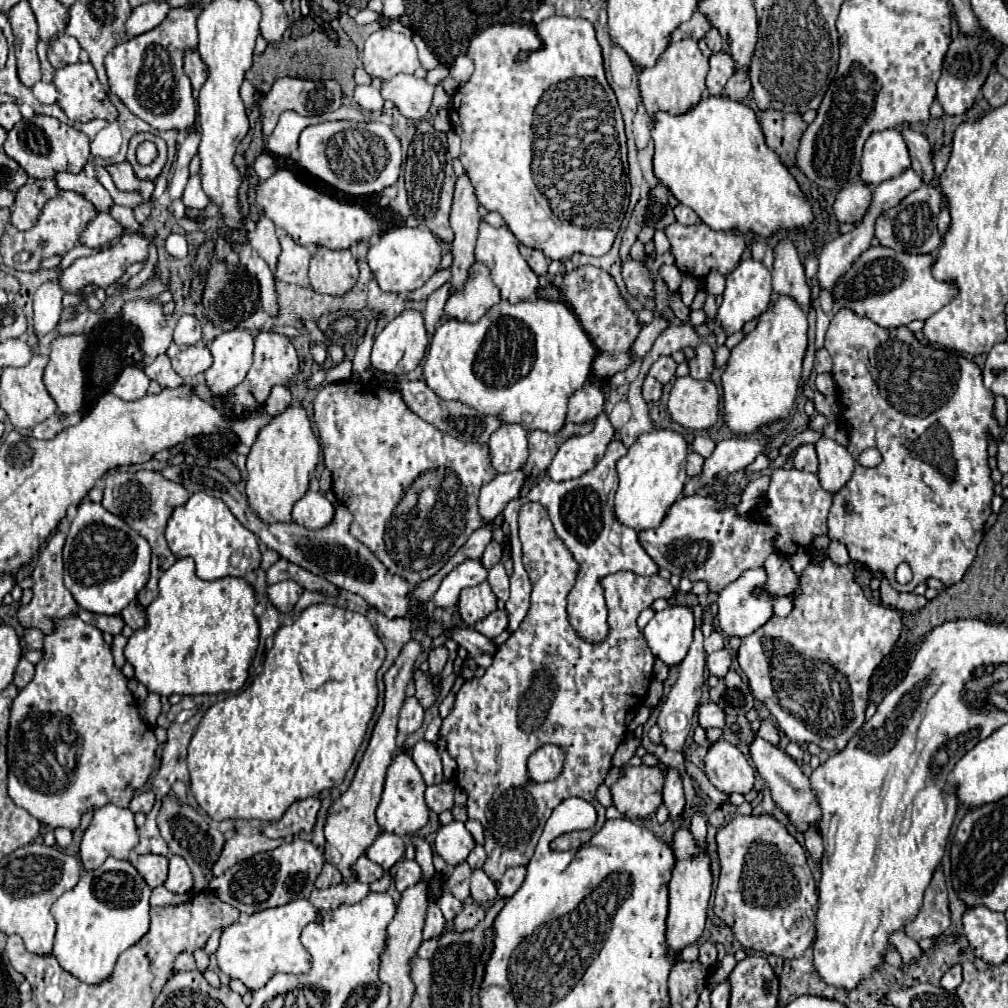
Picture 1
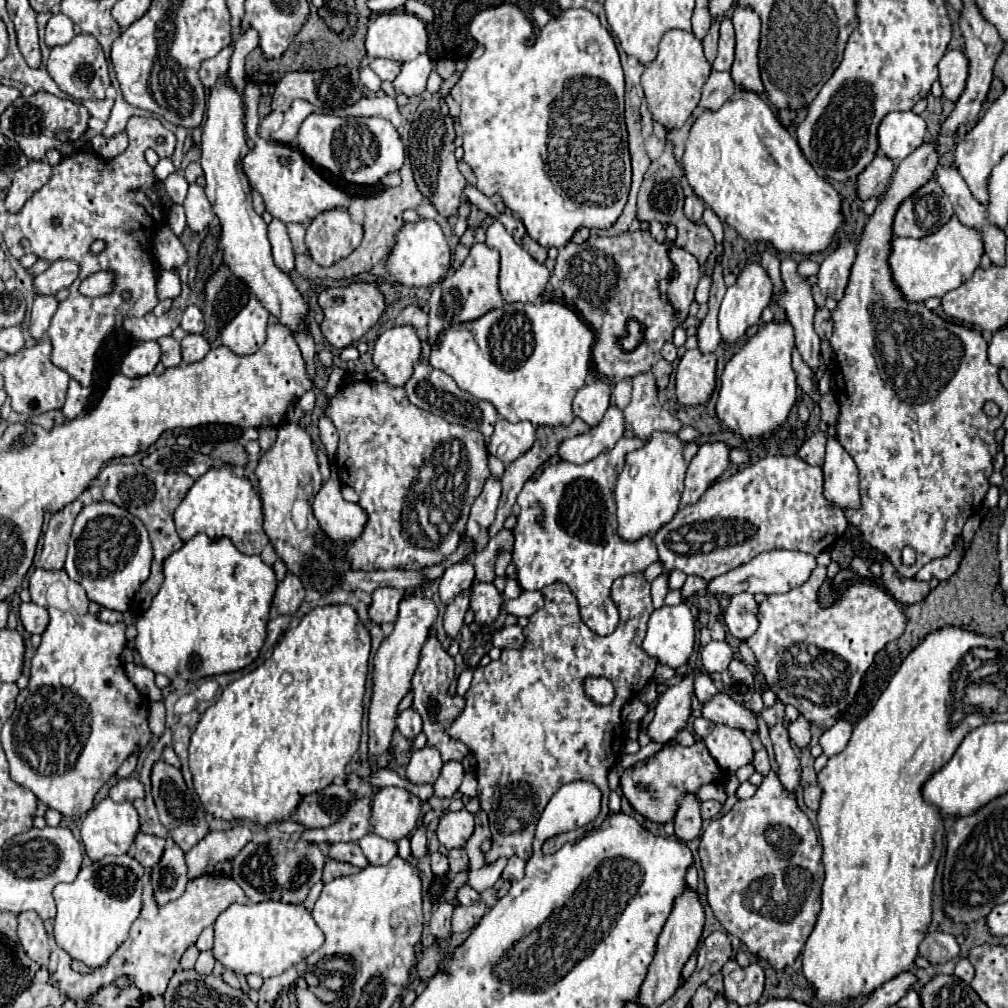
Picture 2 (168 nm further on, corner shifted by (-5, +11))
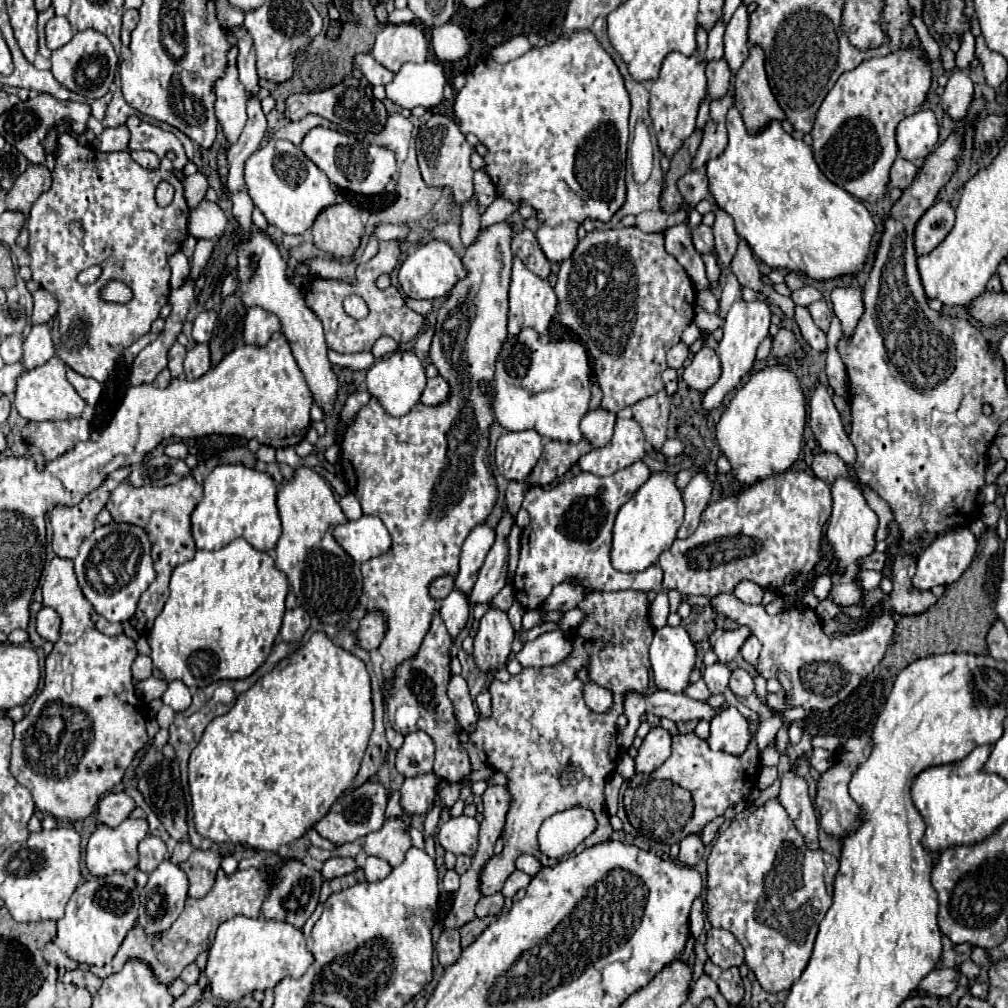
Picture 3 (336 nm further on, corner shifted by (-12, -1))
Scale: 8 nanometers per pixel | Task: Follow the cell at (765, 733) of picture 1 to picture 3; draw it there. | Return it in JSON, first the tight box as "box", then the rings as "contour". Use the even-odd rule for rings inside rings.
{"box":[778,770,818,850],"contour":[[[788,770],[782,778],[782,788],[778,794],[778,802],[784,806],[796,830],[804,836],[804,842],[810,850],[818,850],[818,820],[812,806],[812,798],[808,794],[806,780],[796,772]]]}

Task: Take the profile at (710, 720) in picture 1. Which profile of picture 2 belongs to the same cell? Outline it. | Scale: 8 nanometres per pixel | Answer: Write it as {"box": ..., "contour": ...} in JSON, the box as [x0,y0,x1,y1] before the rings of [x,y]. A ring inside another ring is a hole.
{"box":[695,672,719,704],"contour":[[[701,672],[701,674],[697,676],[697,680],[695,680],[695,696],[697,696],[697,700],[699,700],[701,704],[705,704],[705,702],[709,702],[713,696],[717,696],[717,694],[719,694],[719,690],[715,688],[713,680],[709,678],[709,674]]]}

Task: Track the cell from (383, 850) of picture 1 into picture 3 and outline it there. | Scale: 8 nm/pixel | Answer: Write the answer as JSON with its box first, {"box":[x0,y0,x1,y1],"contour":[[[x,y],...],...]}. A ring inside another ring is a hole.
{"box":[364,856,392,882],"contour":[[[370,856],[370,858],[366,860],[366,866],[364,866],[364,874],[366,874],[366,880],[368,880],[368,882],[378,882],[378,880],[382,880],[384,876],[388,876],[390,870],[392,870],[392,868],[390,868],[390,864],[388,864],[386,860],[380,860],[380,858],[374,858],[374,856]]]}

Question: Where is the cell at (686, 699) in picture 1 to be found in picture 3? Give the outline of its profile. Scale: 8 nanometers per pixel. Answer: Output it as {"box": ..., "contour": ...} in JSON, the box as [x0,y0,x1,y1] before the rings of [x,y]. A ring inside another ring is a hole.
{"box":[634,726,672,774],"contour":[[[658,726],[652,728],[642,740],[642,746],[638,748],[638,756],[634,758],[636,774],[654,772],[670,756],[670,744],[672,744],[672,736],[668,730]]]}

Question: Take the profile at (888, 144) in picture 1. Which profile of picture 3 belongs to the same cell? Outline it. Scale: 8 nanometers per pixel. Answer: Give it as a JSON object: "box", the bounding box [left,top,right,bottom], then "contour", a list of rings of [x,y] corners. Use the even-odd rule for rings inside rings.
{"box":[898,110,938,160],"contour":[[[920,110],[898,124],[898,152],[906,160],[926,158],[938,144],[938,122],[932,110]]]}

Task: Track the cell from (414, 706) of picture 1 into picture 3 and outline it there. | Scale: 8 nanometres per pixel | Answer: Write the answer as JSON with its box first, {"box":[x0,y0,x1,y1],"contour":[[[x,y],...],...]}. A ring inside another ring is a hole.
{"box":[396,732,434,778],"contour":[[[412,732],[396,754],[396,770],[404,778],[430,774],[434,764],[434,742],[426,732]]]}

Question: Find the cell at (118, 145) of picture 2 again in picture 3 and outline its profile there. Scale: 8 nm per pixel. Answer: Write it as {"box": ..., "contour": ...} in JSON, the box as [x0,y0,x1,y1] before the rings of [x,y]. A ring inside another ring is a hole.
{"box":[92,124,128,152],"contour":[[[124,124],[116,126],[116,128],[104,128],[104,132],[100,136],[96,136],[96,140],[92,144],[100,152],[124,150],[128,144],[128,128]]]}

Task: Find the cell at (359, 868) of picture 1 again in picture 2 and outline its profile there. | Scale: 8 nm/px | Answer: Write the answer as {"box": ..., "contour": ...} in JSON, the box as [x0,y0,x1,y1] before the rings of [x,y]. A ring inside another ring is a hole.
{"box":[329,841,369,868],"contour":[[[355,841],[333,844],[331,850],[329,850],[329,858],[335,858],[339,862],[349,862],[349,864],[353,864],[357,868],[367,868],[369,866],[367,856],[363,854],[361,846]]]}

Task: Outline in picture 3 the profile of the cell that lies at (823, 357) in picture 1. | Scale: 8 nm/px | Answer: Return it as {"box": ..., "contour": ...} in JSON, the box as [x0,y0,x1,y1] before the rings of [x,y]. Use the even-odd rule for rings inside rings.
{"box":[808,300,832,330],"contour":[[[818,300],[818,302],[812,302],[810,306],[808,306],[808,312],[810,312],[810,316],[814,318],[814,322],[816,322],[816,326],[820,328],[820,330],[828,330],[828,326],[830,326],[830,320],[832,320],[832,310],[828,308],[828,304],[824,302],[824,300]]]}

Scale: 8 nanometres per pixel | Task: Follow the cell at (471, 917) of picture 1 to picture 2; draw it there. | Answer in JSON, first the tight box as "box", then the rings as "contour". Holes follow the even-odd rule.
{"box":[453,900,487,934],"contour":[[[483,900],[473,902],[471,906],[455,906],[453,912],[453,932],[461,934],[461,932],[469,932],[487,912],[487,906]]]}

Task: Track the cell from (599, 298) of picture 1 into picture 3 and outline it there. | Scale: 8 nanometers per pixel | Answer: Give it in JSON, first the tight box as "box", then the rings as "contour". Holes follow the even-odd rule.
{"box":[554,226,696,412],"contour":[[[628,226],[628,228],[610,228],[610,230],[598,230],[594,228],[592,232],[586,234],[584,240],[578,242],[576,250],[572,252],[570,260],[562,262],[560,264],[560,272],[558,272],[558,282],[556,282],[556,288],[554,288],[556,296],[558,296],[558,320],[562,326],[566,326],[568,330],[572,330],[578,340],[586,346],[588,354],[590,354],[590,360],[592,360],[592,370],[596,374],[596,382],[602,390],[602,402],[600,402],[600,408],[606,410],[606,412],[620,412],[622,408],[626,406],[632,406],[656,392],[660,392],[664,388],[662,384],[662,372],[666,366],[666,352],[680,342],[680,336],[684,332],[684,328],[694,320],[694,306],[696,306],[696,290],[694,290],[694,284],[692,280],[688,278],[688,274],[684,272],[684,268],[678,264],[678,260],[674,256],[670,256],[664,248],[664,234],[646,234],[642,232],[640,228],[636,226]],[[632,292],[634,292],[634,308],[636,308],[636,320],[634,320],[634,328],[632,328]]]}

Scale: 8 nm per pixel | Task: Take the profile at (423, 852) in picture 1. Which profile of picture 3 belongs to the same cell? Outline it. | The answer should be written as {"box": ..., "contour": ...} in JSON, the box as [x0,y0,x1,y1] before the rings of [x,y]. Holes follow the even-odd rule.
{"box":[442,870,460,892],"contour":[[[448,870],[444,880],[442,880],[442,886],[444,886],[446,892],[456,892],[458,886],[460,886],[460,876],[454,870]]]}

